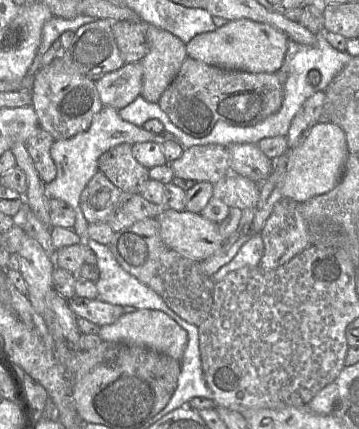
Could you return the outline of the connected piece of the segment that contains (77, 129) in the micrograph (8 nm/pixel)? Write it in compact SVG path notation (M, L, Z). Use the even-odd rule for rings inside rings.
M55 58L34 76L32 107L38 116L40 128L50 133L55 140L60 140L86 131L103 104L95 81L66 66L60 58Z

